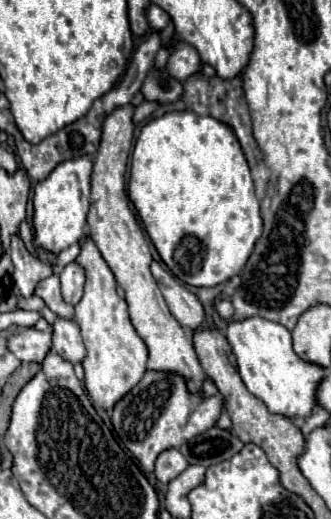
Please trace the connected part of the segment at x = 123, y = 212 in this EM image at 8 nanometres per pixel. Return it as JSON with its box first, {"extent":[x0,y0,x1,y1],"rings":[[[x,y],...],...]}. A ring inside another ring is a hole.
{"extent":[87,103,205,393],"rings":[[[129,103],[129,105],[121,105],[121,109],[115,109],[113,113],[109,113],[109,117],[105,117],[101,143],[99,143],[99,151],[95,153],[93,173],[91,173],[91,207],[87,213],[89,235],[93,237],[103,259],[111,267],[117,283],[125,289],[125,301],[129,305],[133,327],[137,329],[139,337],[145,341],[149,349],[147,369],[179,373],[187,379],[187,389],[191,393],[197,393],[205,379],[203,367],[197,359],[193,343],[187,337],[187,331],[169,313],[167,303],[159,291],[159,285],[151,275],[149,267],[153,257],[149,251],[149,243],[135,215],[131,213],[129,197],[125,193],[125,171],[127,171],[127,159],[129,159],[133,131],[135,131],[133,113],[135,113],[135,107]]]}

